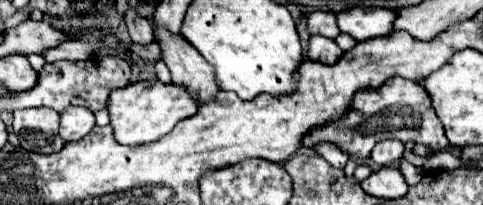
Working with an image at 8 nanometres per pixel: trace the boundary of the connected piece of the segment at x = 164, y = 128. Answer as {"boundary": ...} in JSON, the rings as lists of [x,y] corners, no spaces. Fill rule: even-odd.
{"boundary":[[[151,79],[151,81],[137,81],[123,89],[113,91],[107,109],[117,141],[121,145],[141,145],[157,141],[159,137],[167,135],[181,119],[195,115],[199,103],[191,97],[191,93],[183,85],[175,83],[165,85],[159,79]]]}

